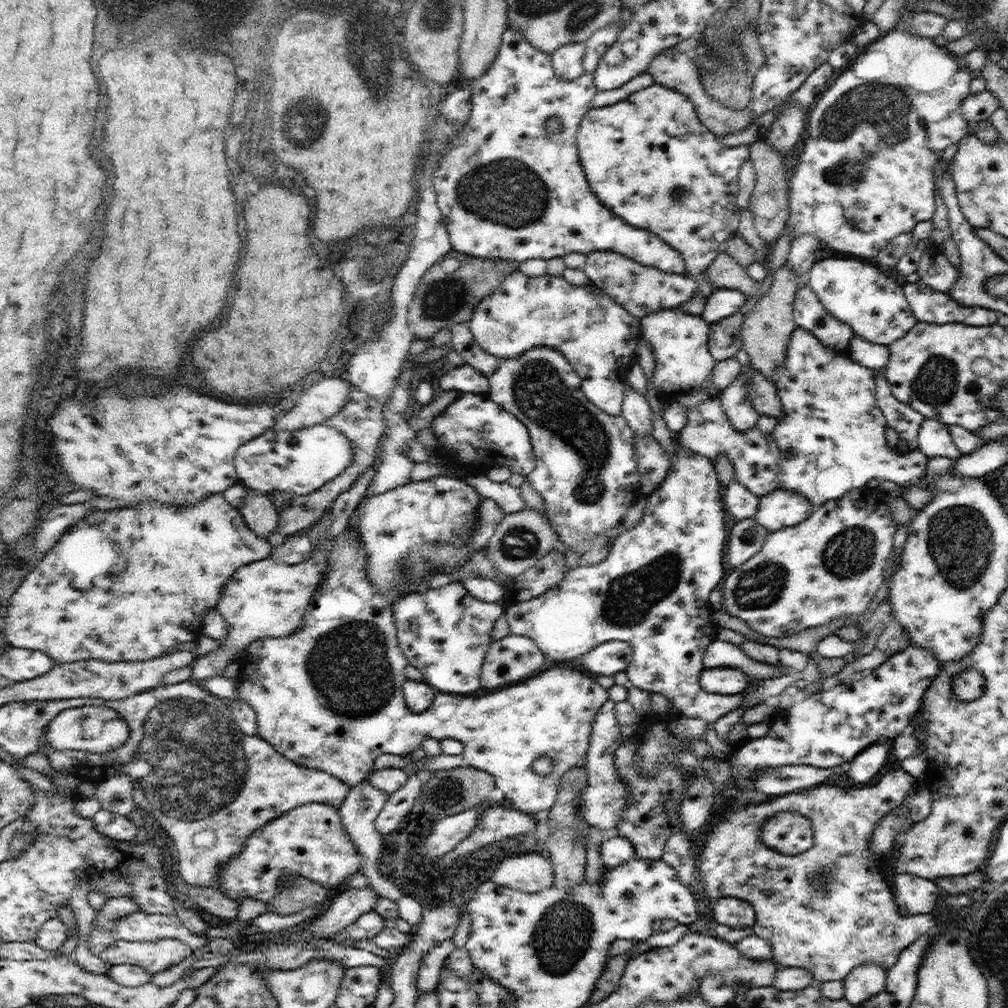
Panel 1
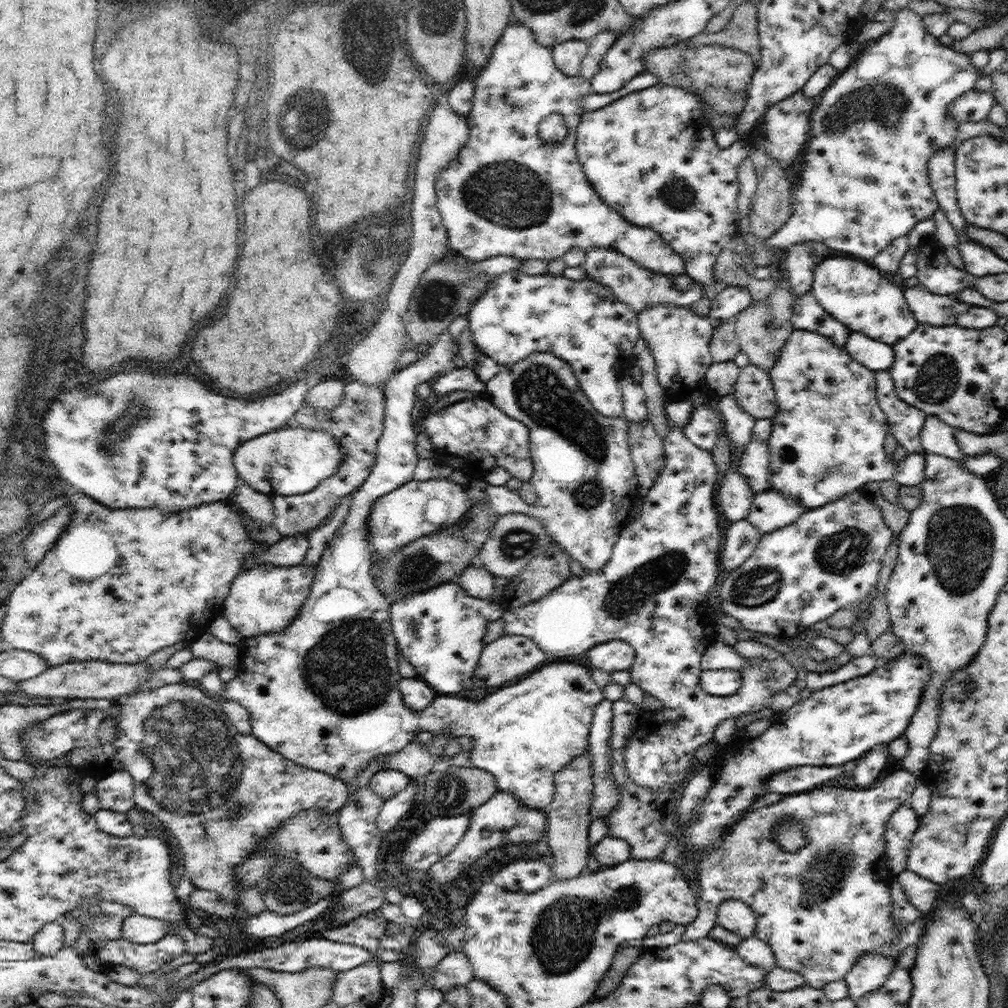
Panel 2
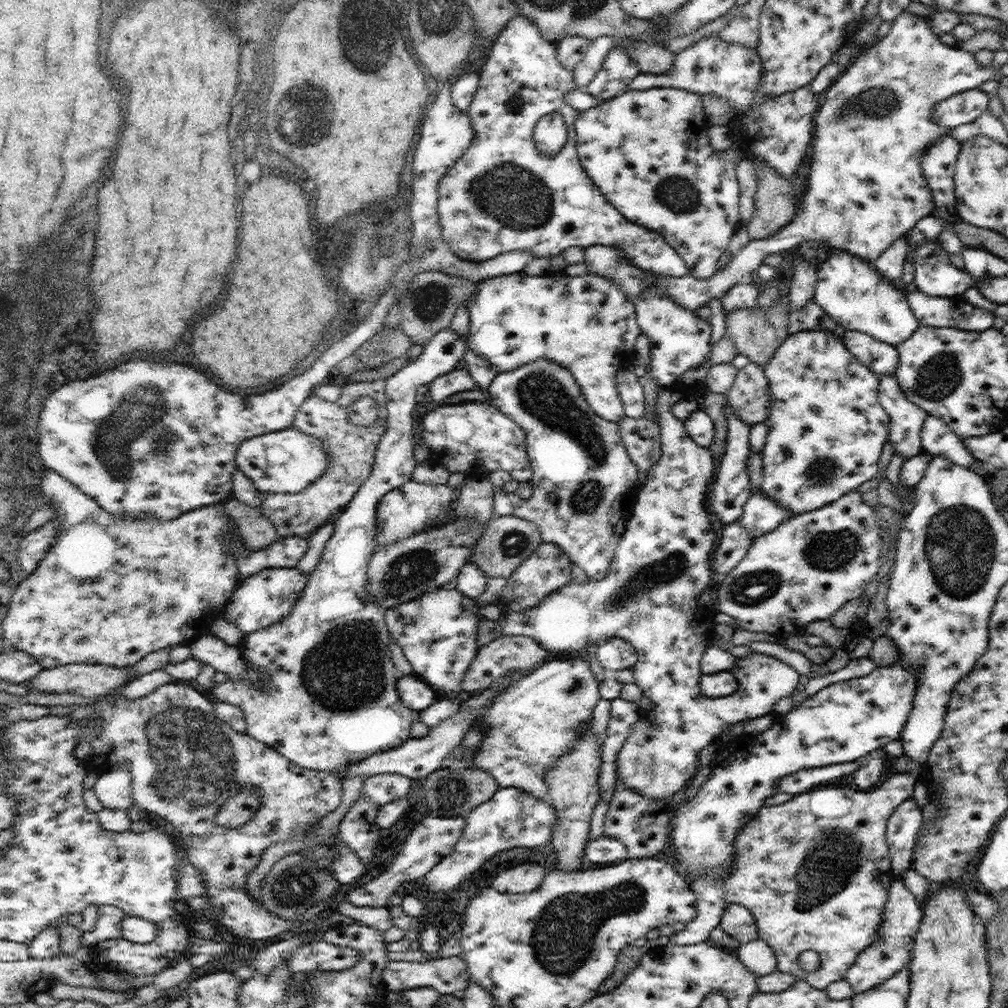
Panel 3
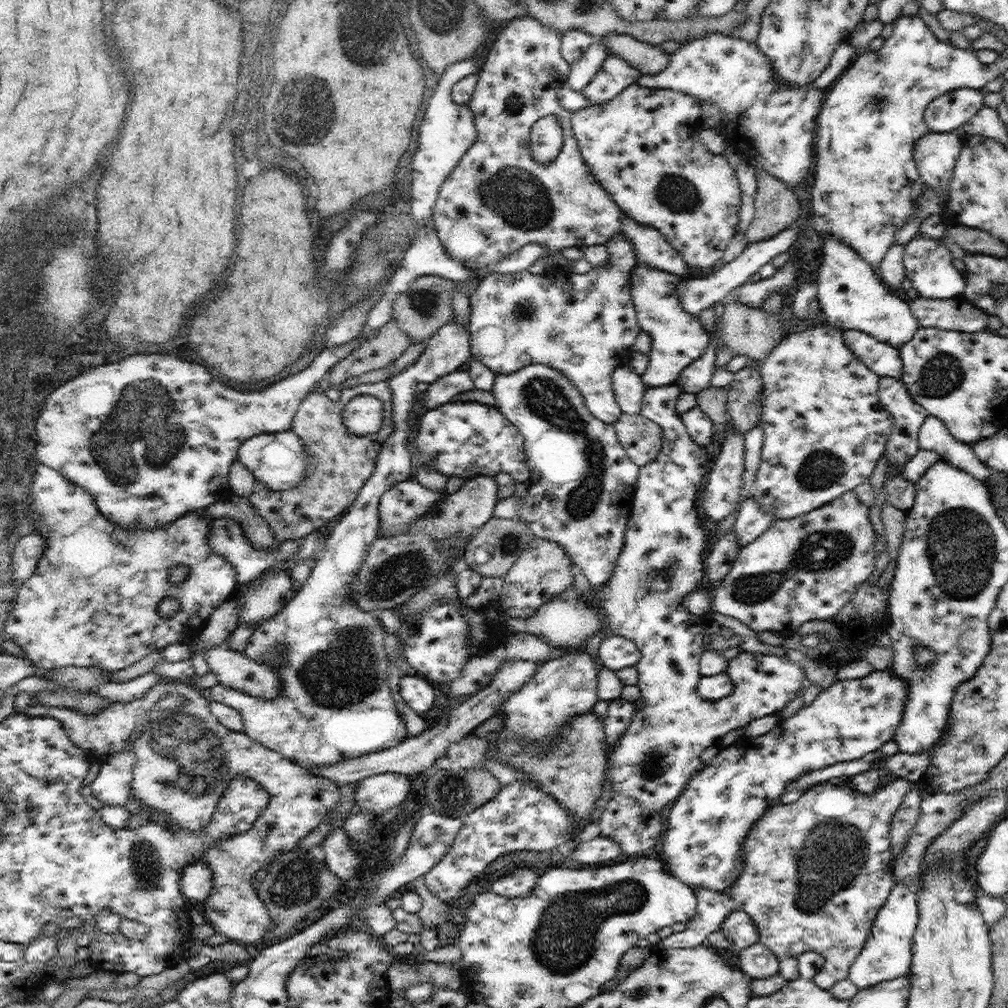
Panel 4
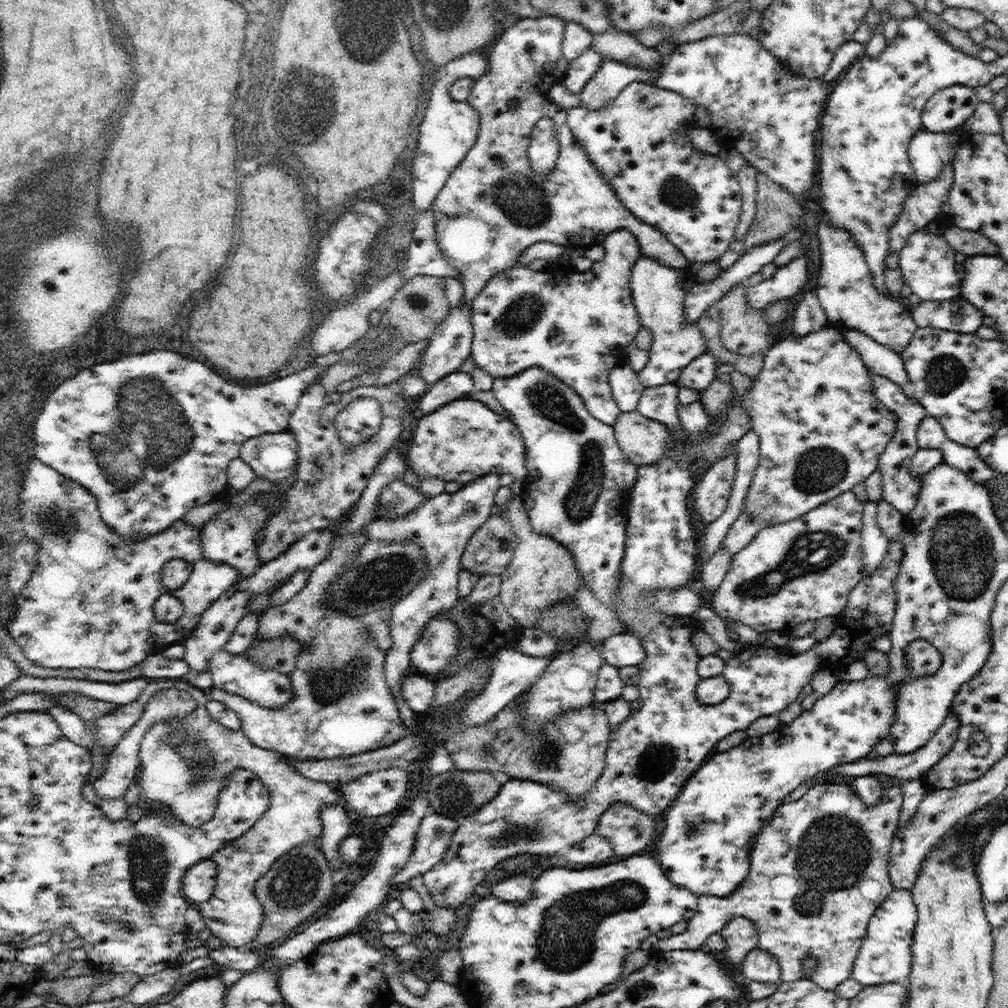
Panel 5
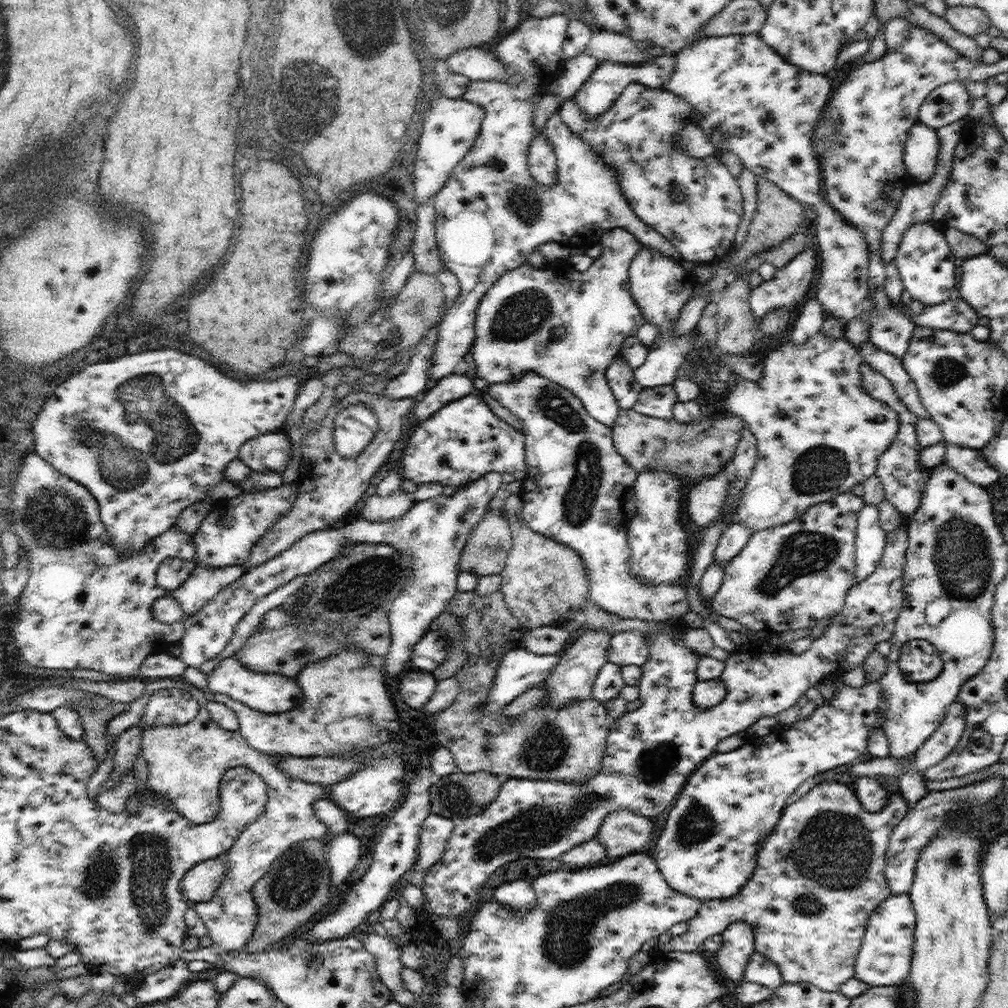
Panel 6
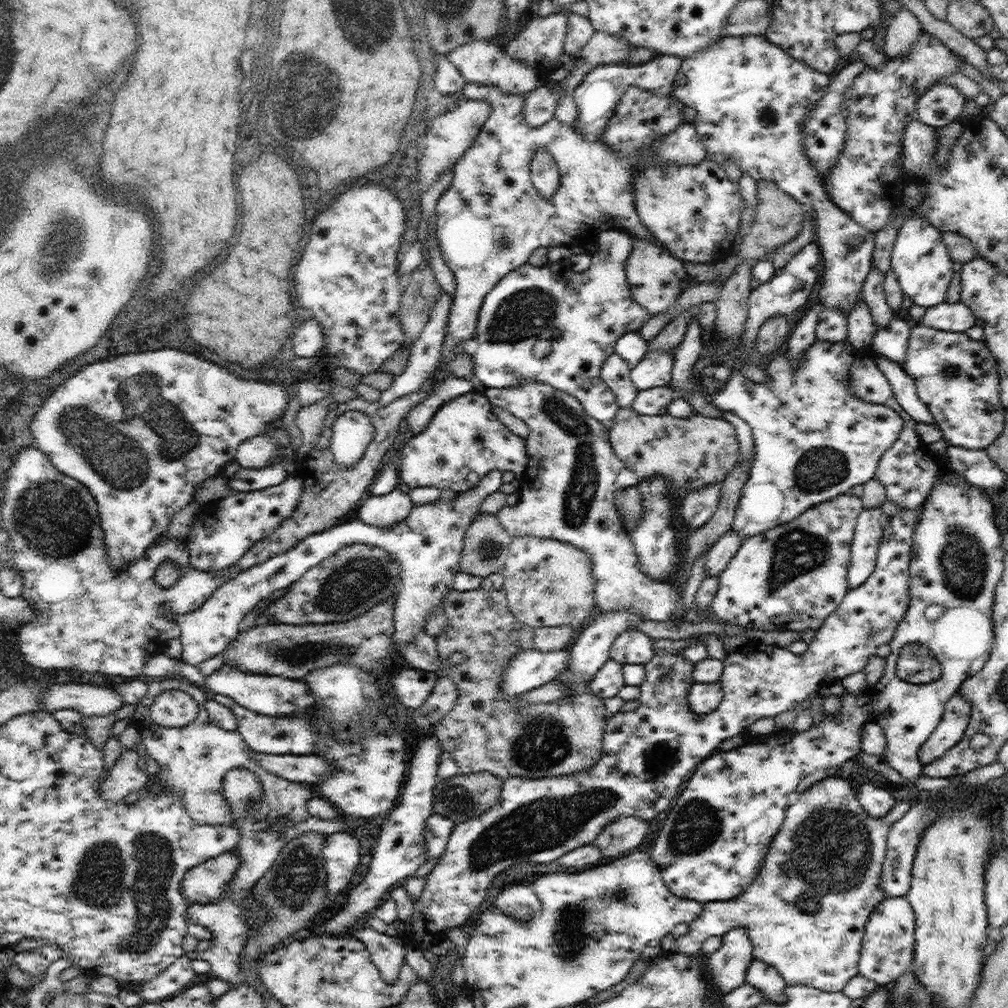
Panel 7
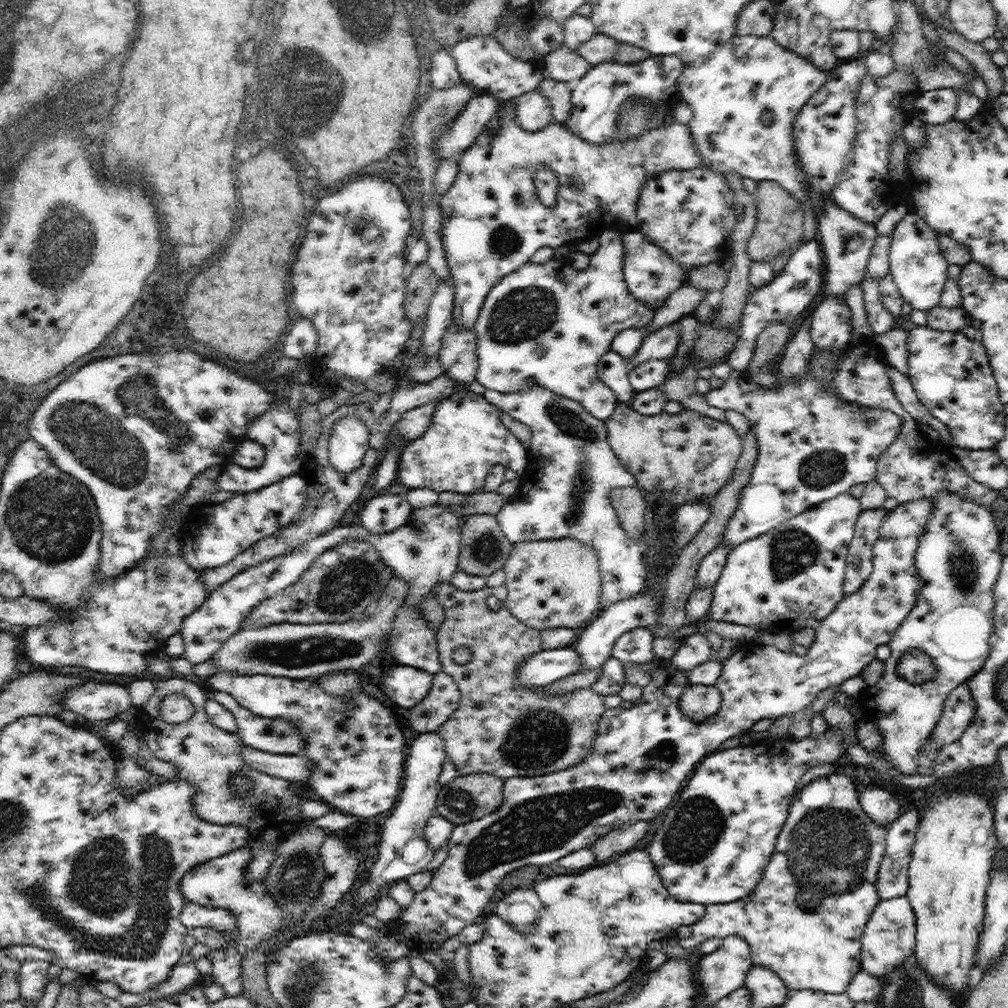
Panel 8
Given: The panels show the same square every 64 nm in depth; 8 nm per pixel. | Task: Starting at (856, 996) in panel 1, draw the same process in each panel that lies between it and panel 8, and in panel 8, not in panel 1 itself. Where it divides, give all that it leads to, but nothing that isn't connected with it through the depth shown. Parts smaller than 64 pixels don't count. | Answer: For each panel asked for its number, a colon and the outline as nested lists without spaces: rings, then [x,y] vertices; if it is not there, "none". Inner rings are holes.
2: [[[863,954],[843,978],[847,982],[847,998],[859,1000],[865,994],[879,990],[897,968],[897,960],[899,958],[889,958],[885,954]]]
3: [[[897,878],[891,884],[889,894],[887,894],[885,912],[883,912],[883,920],[881,920],[881,926],[879,926],[877,942],[867,946],[867,950],[863,950],[855,958],[853,966],[845,974],[845,980],[851,984],[855,994],[865,994],[867,990],[873,990],[873,988],[881,986],[885,980],[889,980],[891,976],[901,972],[901,968],[905,968],[911,962],[911,954],[909,954],[907,946],[919,930],[921,916],[923,916],[923,908],[917,904],[915,896],[907,890],[907,886]]]
4: [[[895,882],[895,886],[891,888],[891,894],[887,896],[885,904],[877,912],[869,938],[865,940],[865,946],[857,954],[855,962],[849,966],[847,980],[851,980],[859,990],[865,990],[865,988],[877,986],[881,982],[889,982],[889,980],[907,976],[911,970],[911,942],[913,942],[913,934],[915,934],[915,928],[919,922],[917,910],[919,910],[917,894],[911,892],[905,884]]]
5: [[[893,888],[885,902],[871,914],[867,924],[867,934],[861,942],[859,954],[853,960],[851,978],[865,986],[881,986],[885,982],[897,982],[909,988],[909,974],[911,974],[911,942],[913,930],[917,924],[917,908],[913,904],[911,890]]]
6: [[[907,892],[891,894],[867,918],[861,950],[855,960],[855,978],[867,982],[869,986],[905,984],[911,970],[913,942],[915,942],[915,908],[911,904],[911,898],[907,896]]]
7: [[[905,896],[883,898],[865,924],[863,940],[861,940],[861,956],[857,964],[857,972],[863,978],[869,978],[877,986],[891,986],[897,978],[907,970],[913,960],[915,950],[915,912]]]
8: [[[905,896],[889,898],[877,902],[873,914],[869,916],[863,936],[861,936],[861,970],[885,982],[885,978],[905,962],[915,948],[915,914]]]

